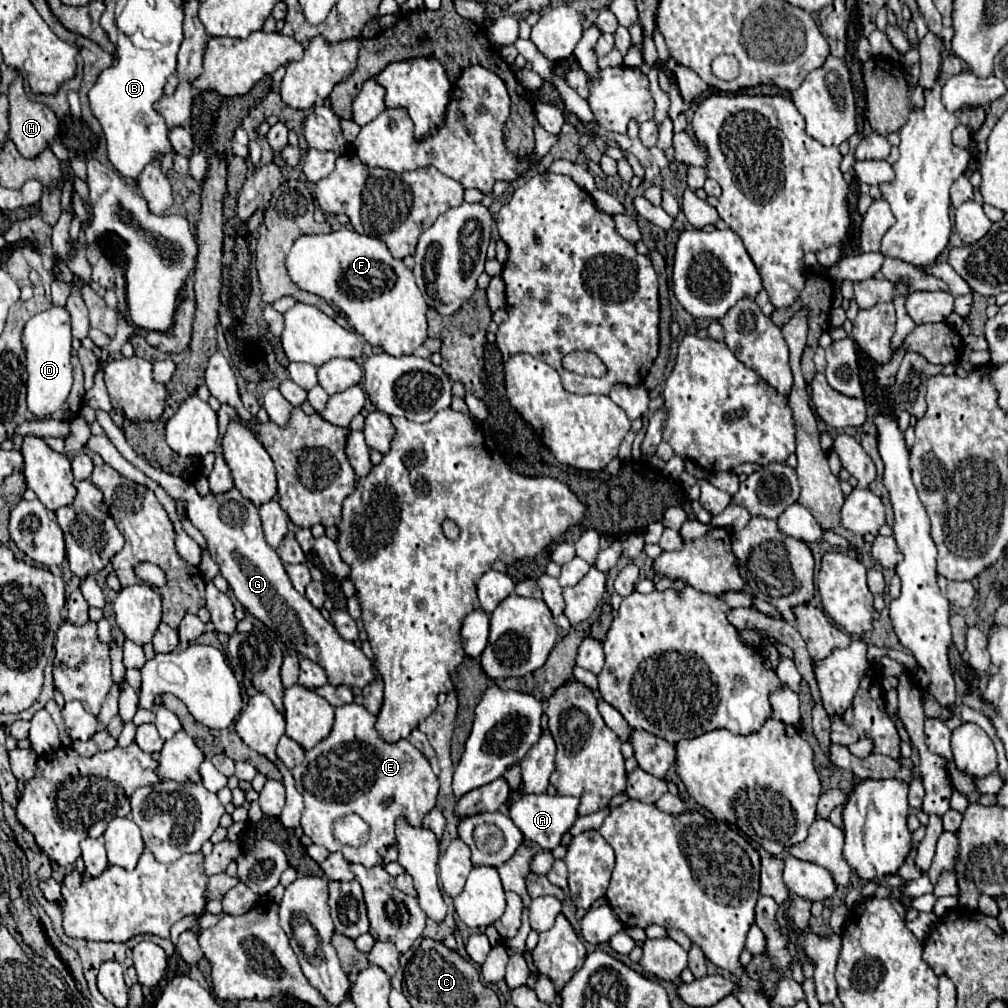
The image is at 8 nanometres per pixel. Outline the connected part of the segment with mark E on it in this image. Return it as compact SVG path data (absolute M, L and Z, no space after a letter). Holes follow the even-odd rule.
M360 704L336 708L336 722L330 736L308 750L302 764L290 770L298 792L304 796L304 834L328 852L342 852L348 862L358 862L366 868L382 864L380 850L396 844L396 818L404 816L412 826L420 826L424 816L436 806L438 796L438 778L422 752L408 740L386 744L380 740L374 722L376 716ZM352 812L370 824L370 838L360 848L344 846L332 836L334 820Z

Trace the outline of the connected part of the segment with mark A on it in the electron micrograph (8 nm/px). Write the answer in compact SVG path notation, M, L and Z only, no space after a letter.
M524 794L512 800L508 806L508 816L520 828L524 838L536 842L544 850L552 850L560 844L564 832L570 830L578 816L578 800L574 796L550 796L550 794Z

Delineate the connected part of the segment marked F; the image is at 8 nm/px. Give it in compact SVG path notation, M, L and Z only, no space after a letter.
M340 228L336 232L318 236L300 236L294 242L290 254L286 256L286 268L290 278L298 284L298 288L326 298L340 314L346 316L346 320L356 328L356 332L364 336L364 340L370 342L372 346L380 346L384 352L392 356L402 356L412 354L426 340L428 304L414 282L412 270L406 268L402 260L392 258L390 250L382 240L358 234L352 228Z

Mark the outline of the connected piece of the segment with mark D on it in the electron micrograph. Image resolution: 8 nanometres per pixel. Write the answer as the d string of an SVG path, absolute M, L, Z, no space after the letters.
M52 304L46 312L36 314L24 326L22 342L26 346L26 370L28 370L28 408L36 418L48 418L66 400L72 388L72 330L70 314L64 306Z

